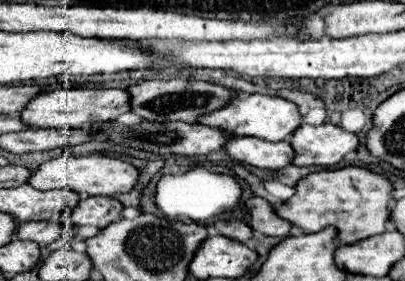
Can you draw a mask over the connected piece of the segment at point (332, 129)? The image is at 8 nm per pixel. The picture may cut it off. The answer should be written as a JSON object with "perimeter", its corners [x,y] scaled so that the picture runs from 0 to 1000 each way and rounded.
{"perimeter":[[[817,434],[763,448],[748,441],[723,470],[719,520],[728,534],[728,591],[832,591],[852,548],[886,527],[886,484]]]}

